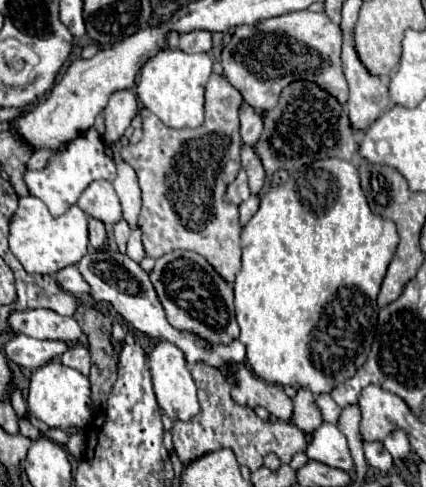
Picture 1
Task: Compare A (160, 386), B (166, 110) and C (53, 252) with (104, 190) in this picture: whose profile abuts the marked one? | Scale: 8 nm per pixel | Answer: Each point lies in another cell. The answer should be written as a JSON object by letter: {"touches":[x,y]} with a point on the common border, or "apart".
{"A":"apart","B":"apart","C":{"touches":[82,210]}}

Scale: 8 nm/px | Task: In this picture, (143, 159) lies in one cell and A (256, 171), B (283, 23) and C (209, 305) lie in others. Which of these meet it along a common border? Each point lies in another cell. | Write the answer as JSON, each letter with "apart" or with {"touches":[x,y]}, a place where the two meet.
{"A":{"touches":[240,156]},"B":{"touches":[234,87]},"C":{"touches":[203,257]}}

